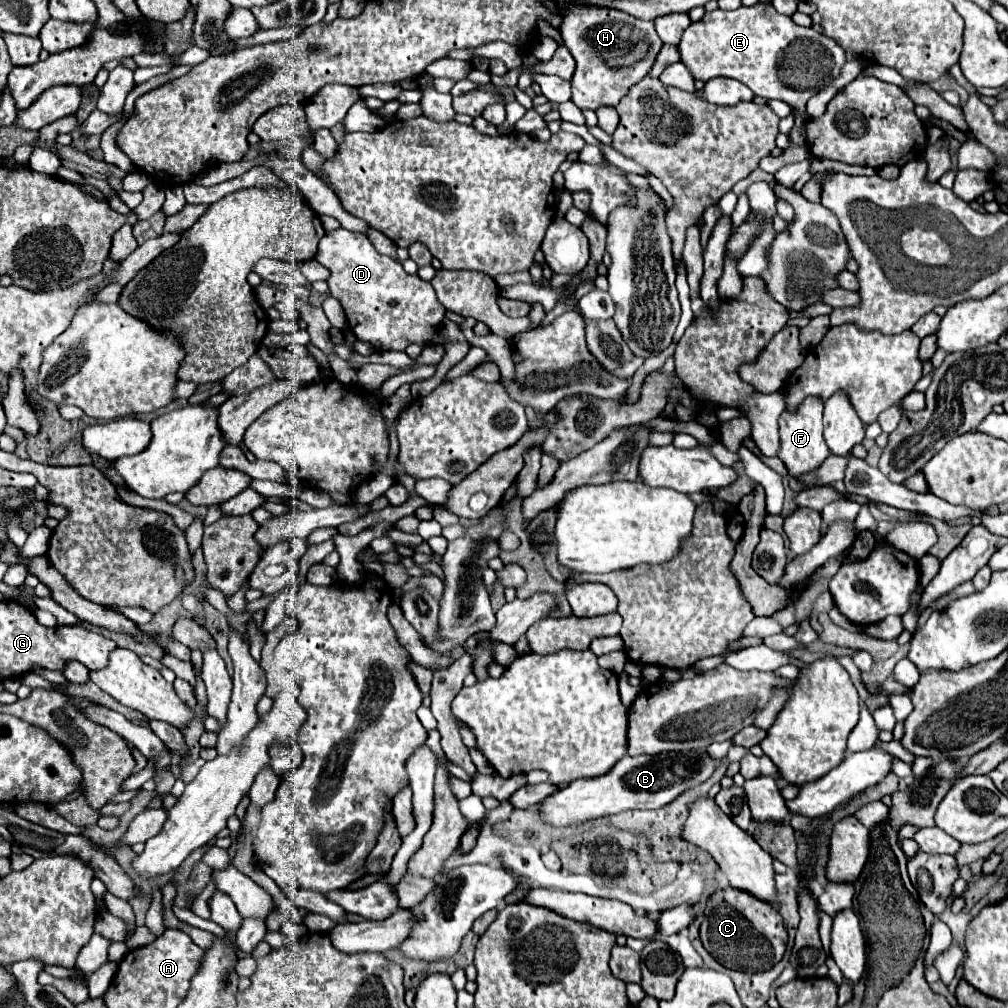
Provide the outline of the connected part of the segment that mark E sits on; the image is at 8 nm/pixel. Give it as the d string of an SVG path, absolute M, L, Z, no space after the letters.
M770 2L754 4L750 8L742 6L732 12L724 12L724 10L706 12L700 22L690 24L686 28L678 48L680 48L682 62L690 68L690 72L698 80L712 80L718 76L736 78L742 84L746 84L756 96L786 102L794 110L794 128L788 134L790 146L804 146L806 144L806 120L808 120L806 102L814 94L818 94L826 84L830 84L840 74L842 64L846 62L844 50L832 38L828 38L812 28L804 28L804 26L794 24L790 16L782 16L782 14L774 12L774 6Z

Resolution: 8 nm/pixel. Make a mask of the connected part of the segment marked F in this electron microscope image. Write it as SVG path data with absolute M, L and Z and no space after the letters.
M804 400L798 412L784 412L780 416L780 452L778 458L784 462L788 476L800 478L808 472L820 468L820 464L830 456L822 436L822 408L820 400Z

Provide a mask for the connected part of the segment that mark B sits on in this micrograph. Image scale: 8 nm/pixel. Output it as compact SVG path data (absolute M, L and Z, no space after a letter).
M706 748L688 752L666 752L658 756L624 756L606 774L594 776L590 780L574 780L566 788L560 788L554 796L548 796L542 804L540 816L554 826L570 826L632 808L656 810L670 804L670 800L676 800L686 790L706 782L716 766L718 760L714 760L706 752Z

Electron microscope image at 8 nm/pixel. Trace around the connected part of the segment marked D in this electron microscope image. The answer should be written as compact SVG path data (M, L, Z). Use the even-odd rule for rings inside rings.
M344 228L326 232L326 236L320 240L316 260L330 270L330 294L342 304L348 318L348 326L358 340L370 342L376 350L404 350L412 342L422 346L432 342L432 336L438 332L438 326L446 314L446 308L436 298L432 284L420 280L416 274L406 274L398 260L378 254L376 248L370 244L368 236L358 236L354 232L346 232Z

